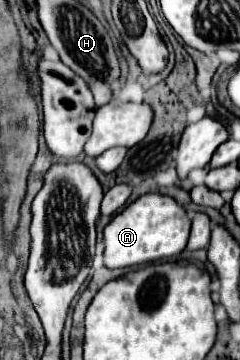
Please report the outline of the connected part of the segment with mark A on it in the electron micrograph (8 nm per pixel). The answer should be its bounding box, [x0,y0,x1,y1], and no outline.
[105,192,191,268]

